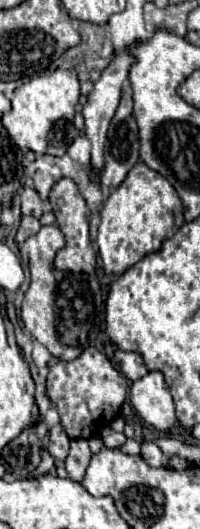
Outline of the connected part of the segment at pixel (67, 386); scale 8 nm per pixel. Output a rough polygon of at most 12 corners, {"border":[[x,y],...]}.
{"border":[[97,348],[47,374],[69,438],[121,416],[129,380]]}

